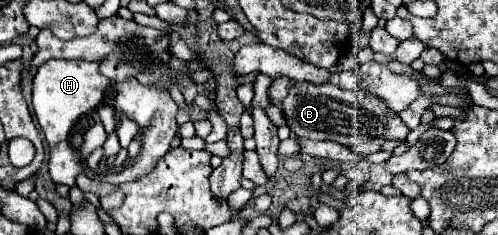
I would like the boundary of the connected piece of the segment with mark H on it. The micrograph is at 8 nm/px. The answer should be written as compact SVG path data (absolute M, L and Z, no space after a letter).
M49 59L39 65L33 79L33 109L37 121L43 129L45 141L49 143L49 173L55 183L63 183L73 187L79 173L89 173L81 145L77 137L77 125L83 117L87 117L93 109L105 103L105 93L111 87L111 79L99 73L97 61L81 61L81 59Z

